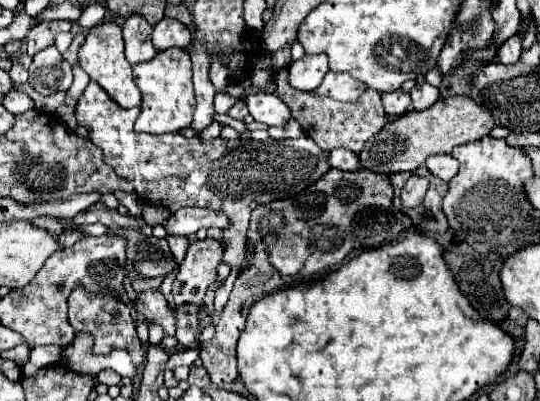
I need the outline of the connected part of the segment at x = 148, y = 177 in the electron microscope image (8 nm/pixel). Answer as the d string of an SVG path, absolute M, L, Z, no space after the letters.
M94 82L86 86L76 104L76 120L88 130L90 142L102 150L104 162L112 166L120 178L134 184L134 192L142 200L166 206L170 212L186 206L222 210L229 218L228 228L222 231L226 243L222 260L232 266L232 272L215 294L213 323L216 326L238 278L238 264L244 260L250 212L260 204L296 196L312 186L330 170L328 152L316 146L306 134L296 140L268 138L266 142L224 142L222 138L216 138L202 142L200 138L184 138L178 132L158 136L134 132L138 112L140 108L122 110Z

